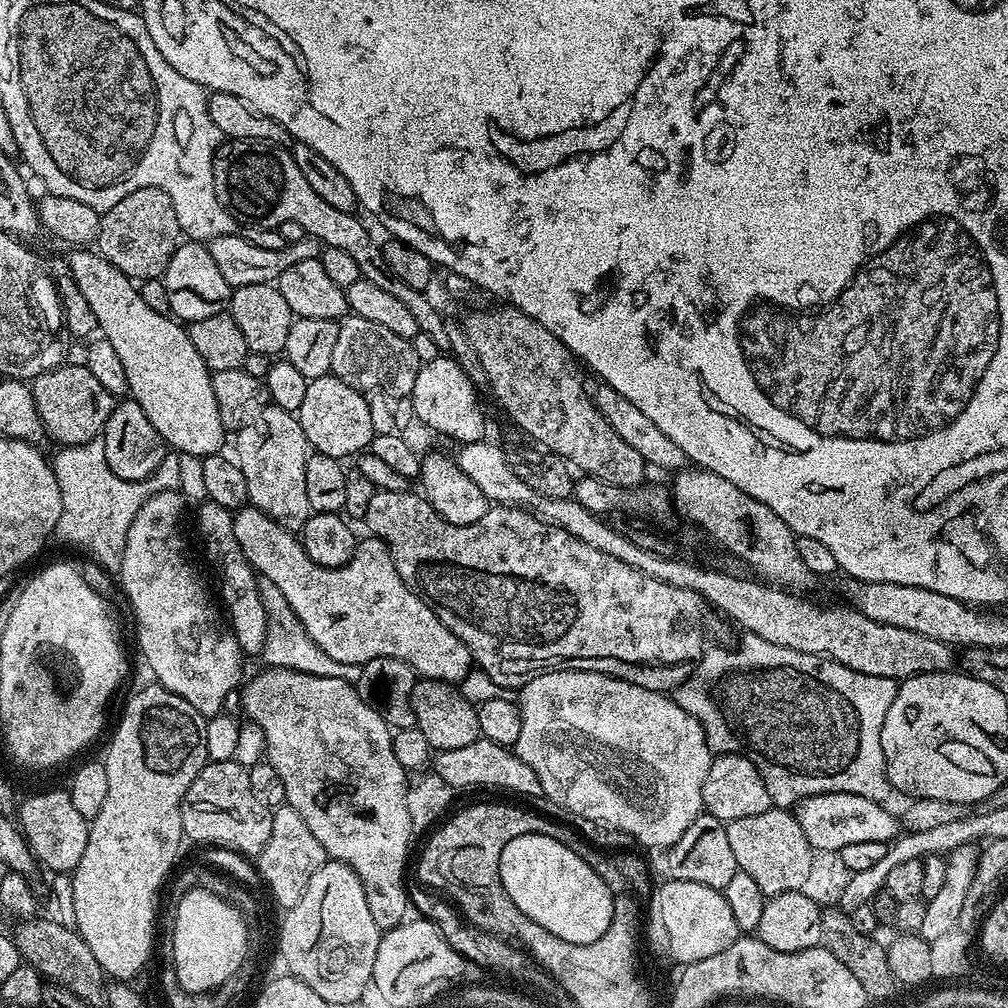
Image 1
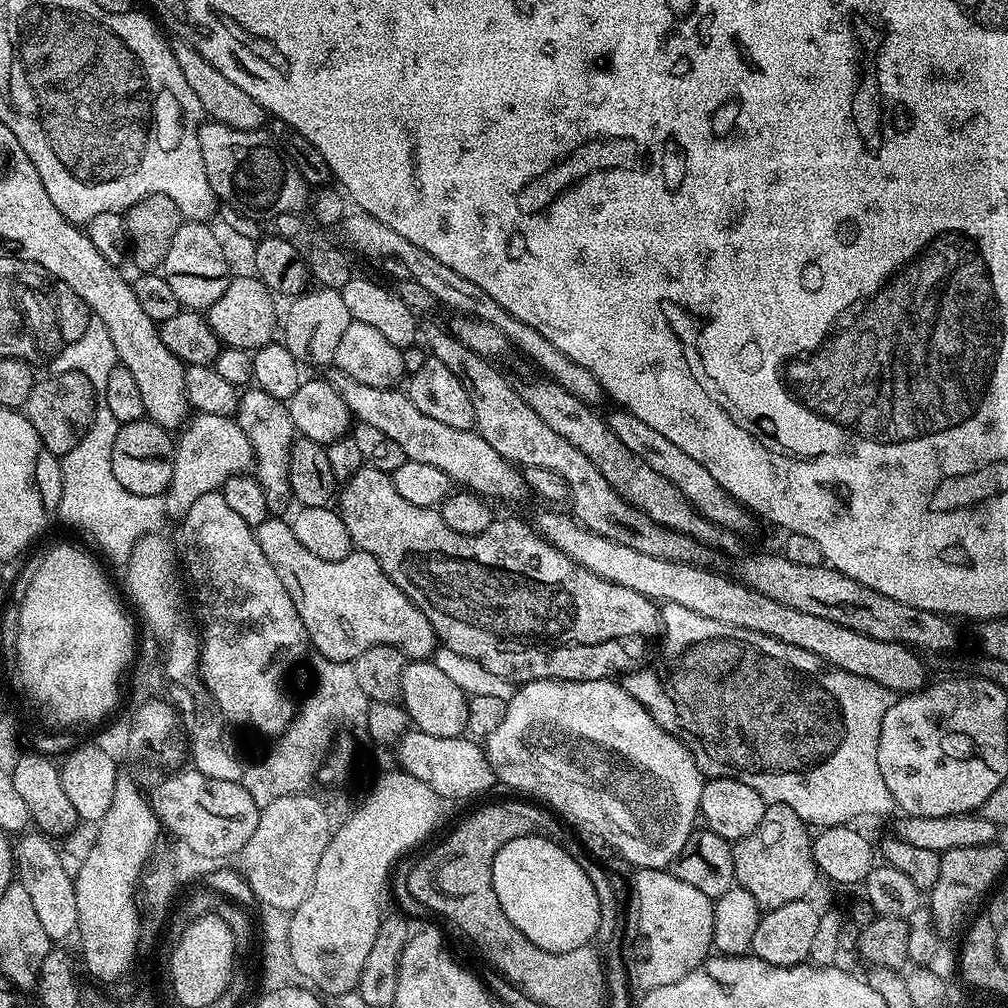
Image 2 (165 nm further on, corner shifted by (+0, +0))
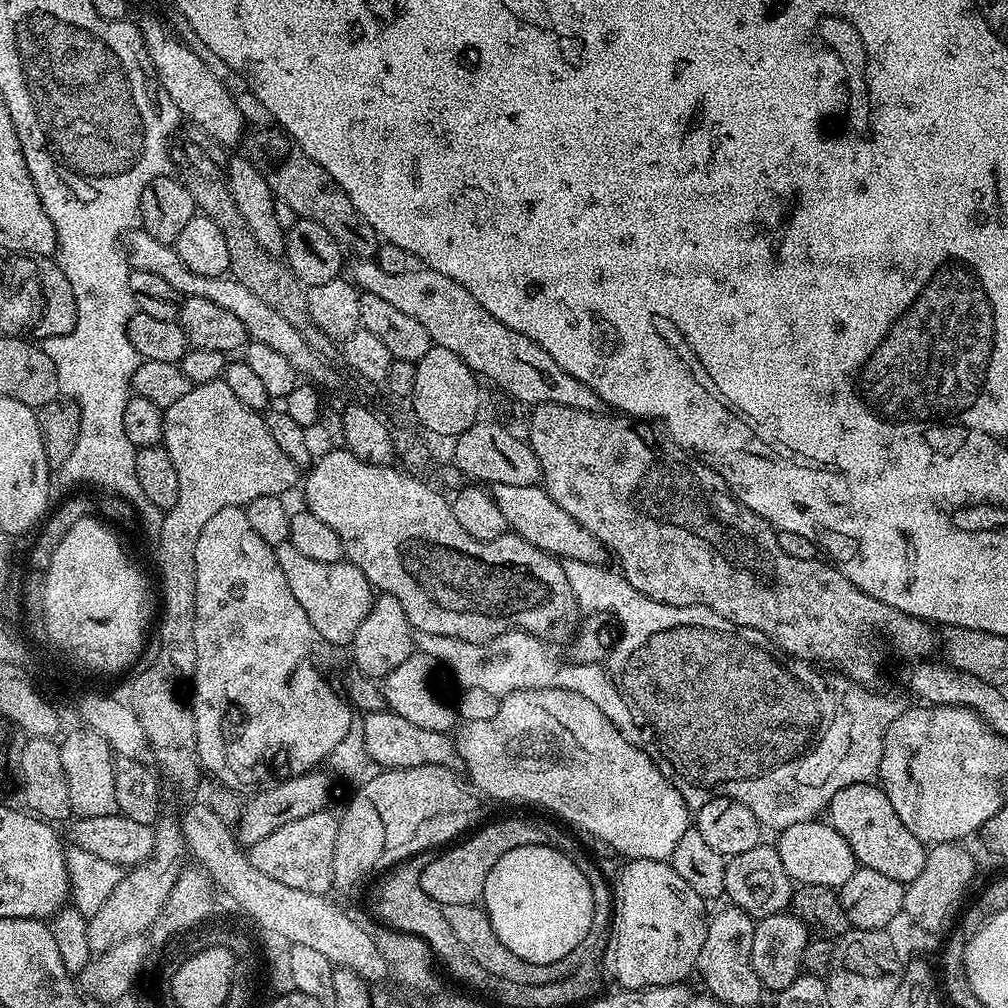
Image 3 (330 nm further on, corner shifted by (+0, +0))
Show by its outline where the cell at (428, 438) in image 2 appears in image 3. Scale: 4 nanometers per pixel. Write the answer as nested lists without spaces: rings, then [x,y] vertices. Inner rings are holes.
[[[143,230],[133,231],[127,237],[126,264],[133,272],[146,270],[150,274],[158,274],[158,278],[162,278],[167,284],[174,286],[174,290],[178,290],[181,297],[207,298],[210,302],[222,306],[224,310],[230,310],[230,314],[234,314],[238,318],[238,322],[242,322],[242,326],[246,326],[249,341],[257,340],[265,346],[271,346],[273,350],[278,350],[278,354],[286,357],[290,361],[290,366],[294,366],[294,370],[305,381],[311,382],[321,389],[332,388],[339,382],[340,376],[332,369],[333,365],[320,356],[318,350],[314,350],[314,346],[310,346],[310,342],[306,342],[306,338],[302,338],[302,334],[298,330],[294,330],[294,326],[290,326],[290,322],[286,322],[286,318],[282,318],[282,314],[278,314],[278,310],[274,310],[274,306],[266,306],[266,302],[262,302],[262,298],[250,294],[250,290],[246,290],[246,286],[242,286],[242,282],[233,280],[231,275],[194,274],[190,270],[190,266],[186,266],[186,262],[182,262],[182,258],[177,254],[173,245],[158,242],[158,238],[154,238]]]

